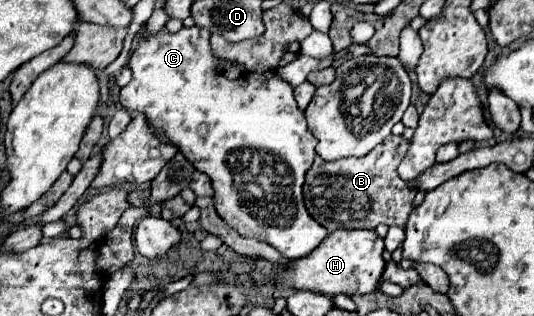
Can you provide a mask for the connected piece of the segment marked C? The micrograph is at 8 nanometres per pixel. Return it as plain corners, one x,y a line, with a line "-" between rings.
191,26
175,34
163,28
157,36
149,40
143,38
139,48
131,54
129,68
133,70
133,80
121,88
121,104
127,110
143,112
163,140
175,142
185,158
211,178
215,208
233,230
241,236
271,244
289,260
305,258
329,234
309,216
303,204
303,180
313,164
317,138
307,130
305,114
293,98
293,88
275,72
245,72
235,80
227,80
221,70
217,70
210,36
211,32

